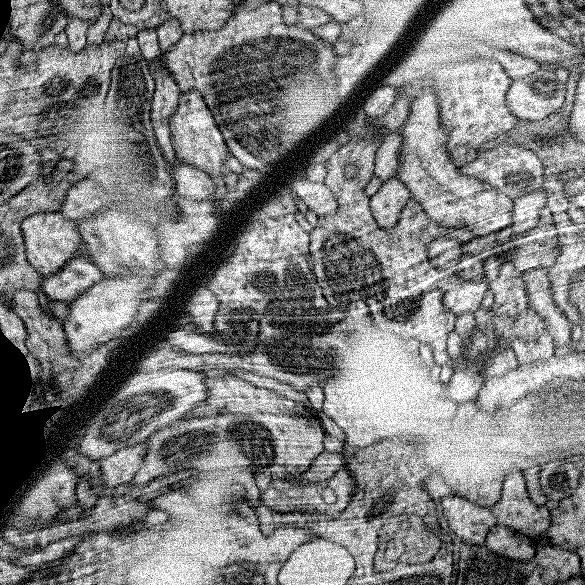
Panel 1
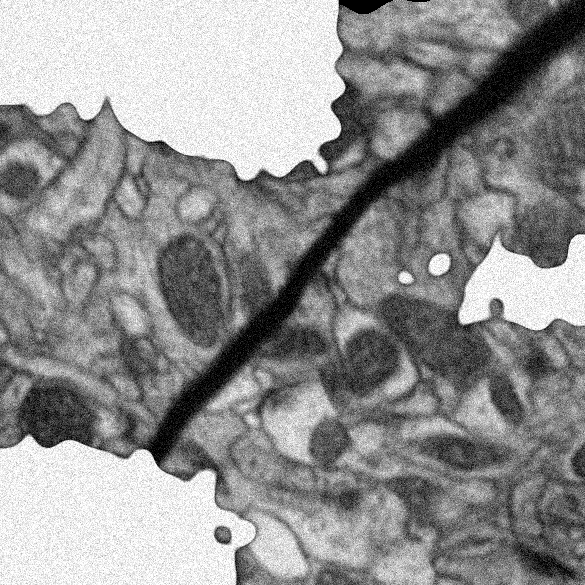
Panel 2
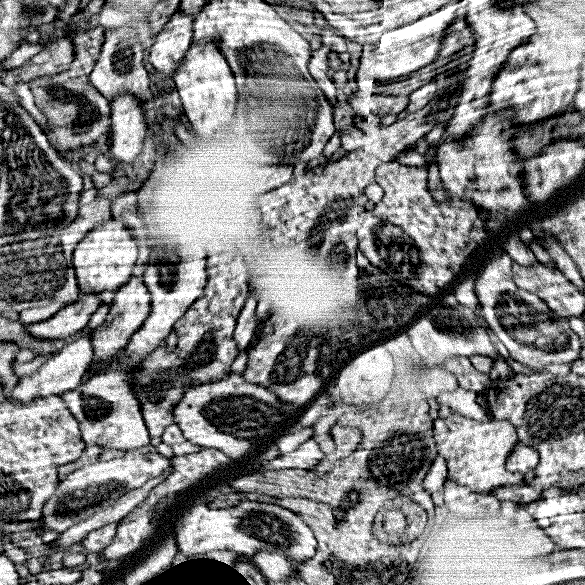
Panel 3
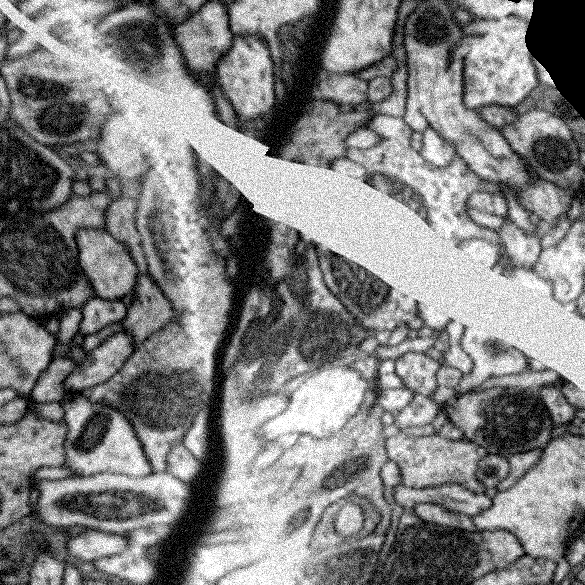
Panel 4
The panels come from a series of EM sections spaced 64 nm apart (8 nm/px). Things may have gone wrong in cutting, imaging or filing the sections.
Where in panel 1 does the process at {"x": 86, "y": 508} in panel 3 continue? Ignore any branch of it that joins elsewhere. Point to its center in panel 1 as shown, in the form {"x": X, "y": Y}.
{"x": 152, "y": 399}

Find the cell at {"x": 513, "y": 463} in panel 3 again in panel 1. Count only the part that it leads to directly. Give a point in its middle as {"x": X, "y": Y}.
{"x": 558, "y": 478}

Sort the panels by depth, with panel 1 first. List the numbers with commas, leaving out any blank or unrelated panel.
1, 2, 4, 3

